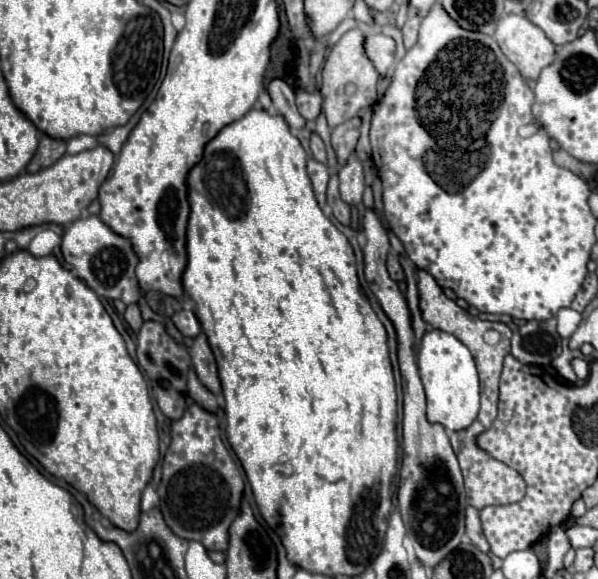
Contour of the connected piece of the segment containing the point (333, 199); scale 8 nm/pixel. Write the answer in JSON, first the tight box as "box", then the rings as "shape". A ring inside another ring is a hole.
{"box":[328,175,350,225],"shape":[[[336,175],[330,177],[330,185],[328,185],[328,205],[332,207],[334,217],[342,225],[350,225],[350,205],[340,199],[340,193],[338,193],[338,177]]]}

